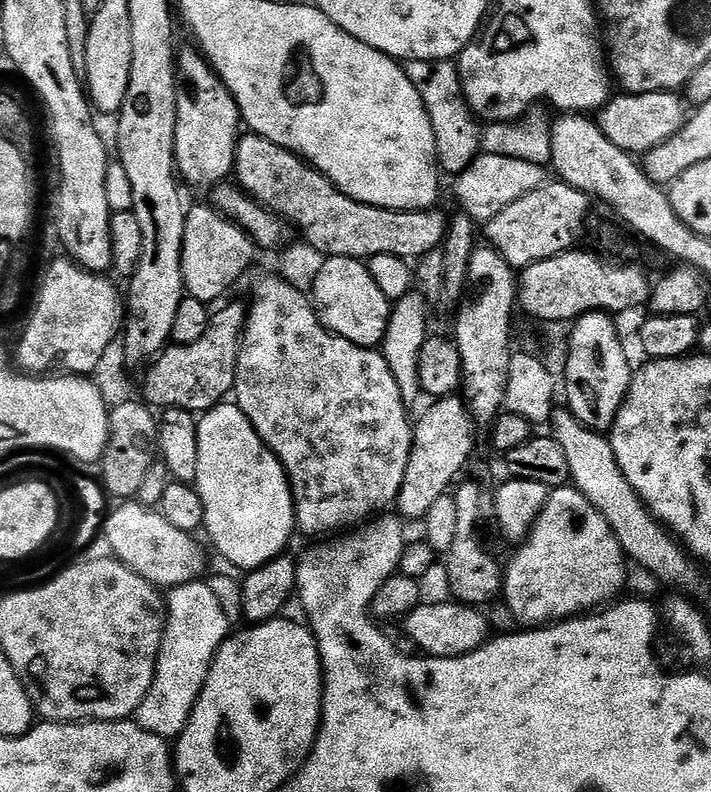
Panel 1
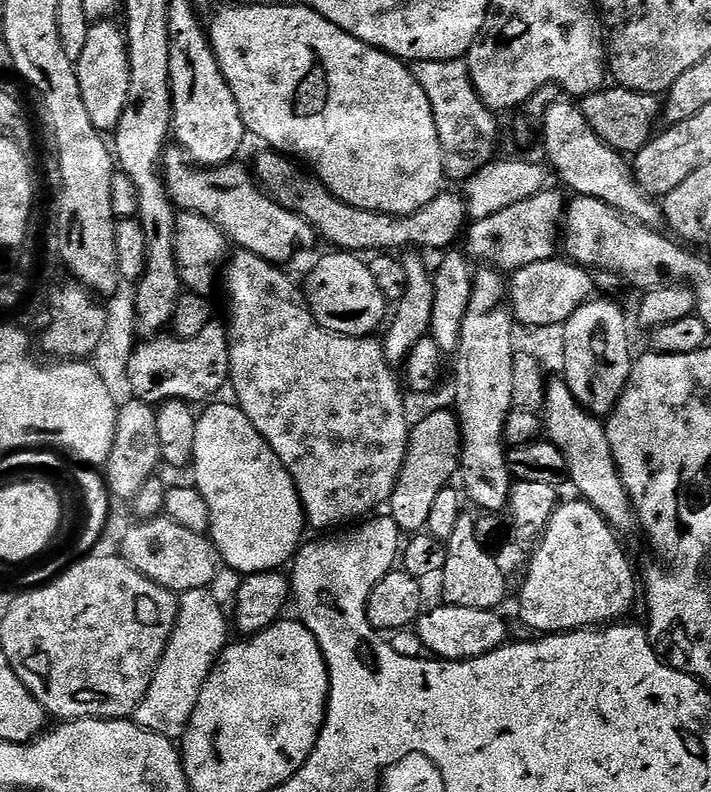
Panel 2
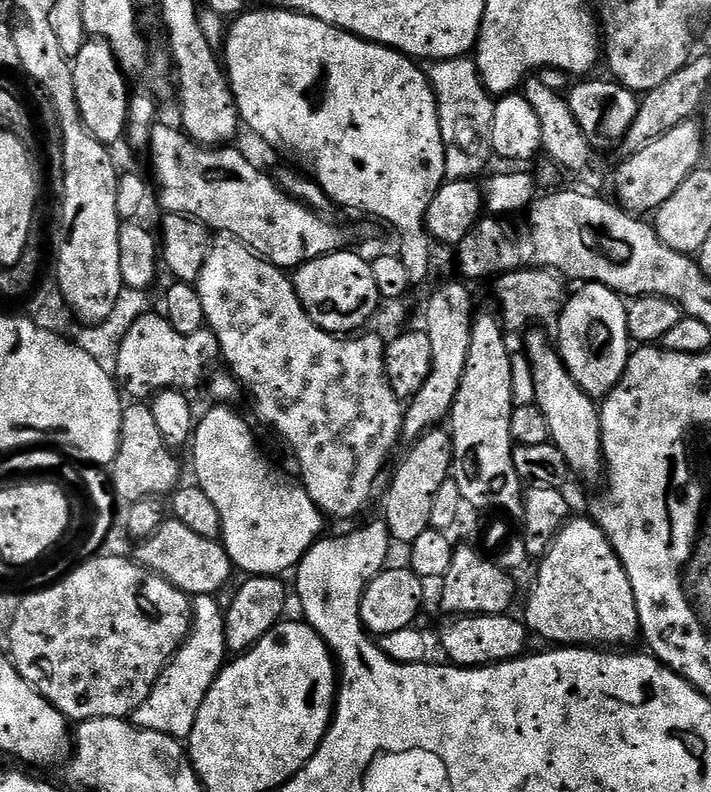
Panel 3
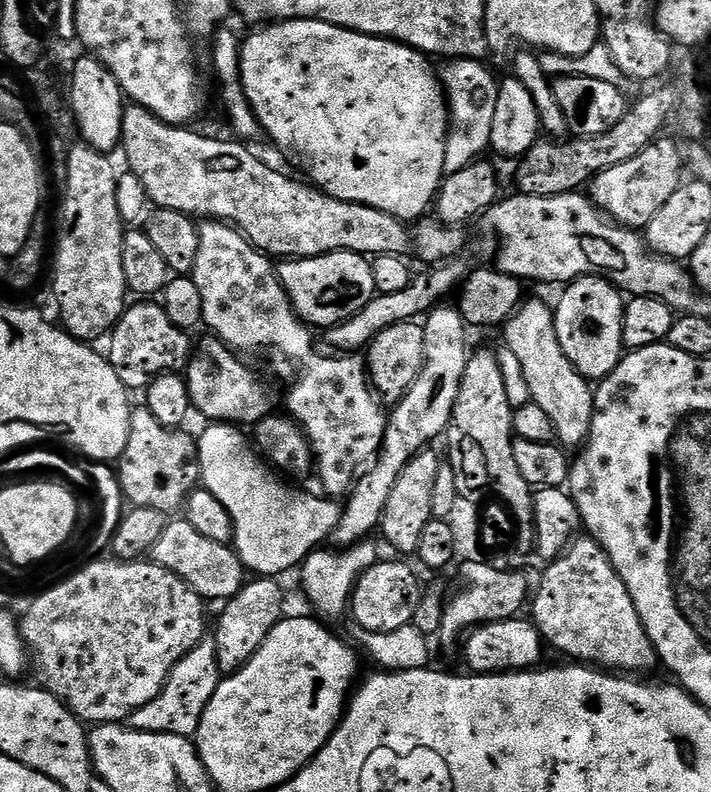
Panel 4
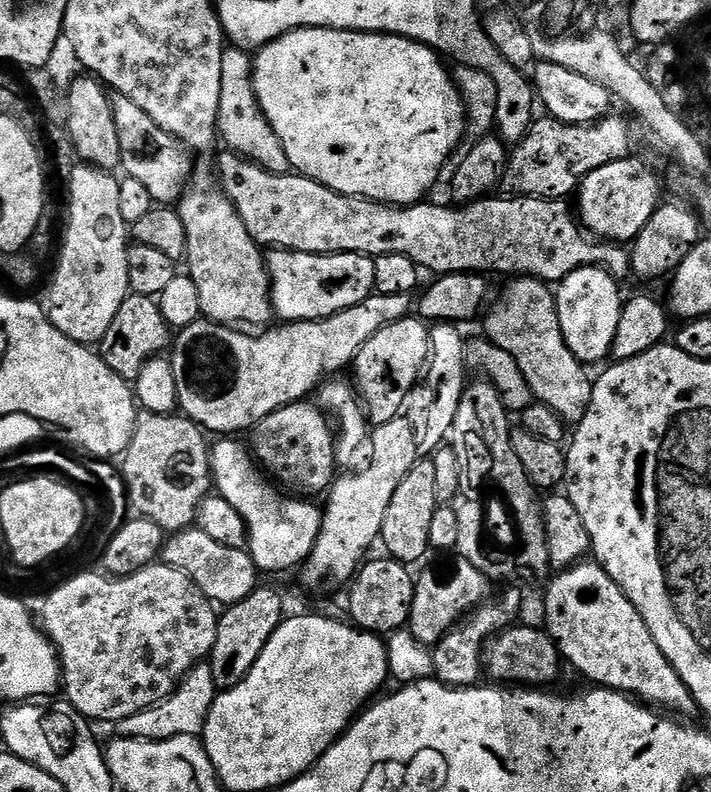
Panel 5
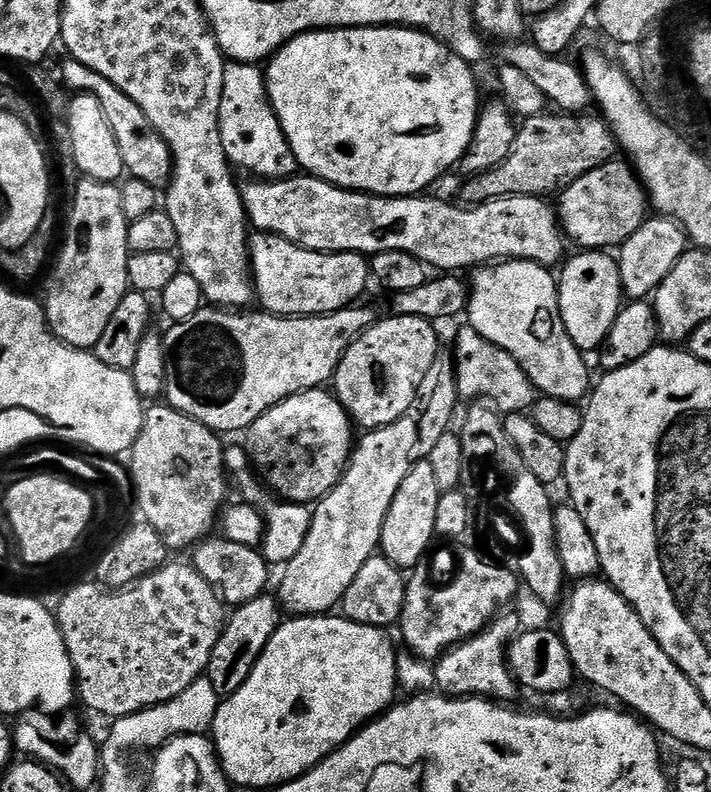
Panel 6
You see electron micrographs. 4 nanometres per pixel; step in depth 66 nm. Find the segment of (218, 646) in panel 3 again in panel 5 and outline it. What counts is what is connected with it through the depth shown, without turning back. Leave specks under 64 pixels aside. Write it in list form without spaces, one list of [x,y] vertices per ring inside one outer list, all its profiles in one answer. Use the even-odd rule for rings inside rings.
[[[201,662],[188,671],[188,675],[177,684],[166,699],[153,708],[142,710],[125,720],[115,721],[114,728],[120,736],[129,736],[135,740],[169,740],[175,736],[199,737],[206,726],[206,718],[214,706],[218,689],[214,686],[214,676],[210,666]]]

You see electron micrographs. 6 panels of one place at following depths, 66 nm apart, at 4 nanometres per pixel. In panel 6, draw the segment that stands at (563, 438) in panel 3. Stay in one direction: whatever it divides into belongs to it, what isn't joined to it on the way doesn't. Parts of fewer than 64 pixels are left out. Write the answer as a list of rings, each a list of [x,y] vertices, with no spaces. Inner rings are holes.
[[[501,260],[494,264],[485,264],[471,273],[470,291],[468,294],[468,306],[466,309],[467,323],[482,338],[486,338],[494,346],[498,346],[502,350],[506,350],[514,358],[514,362],[518,362],[518,366],[522,366],[522,370],[526,374],[526,378],[530,378],[530,382],[536,387],[540,396],[549,396],[550,398],[558,398],[569,402],[580,402],[589,395],[590,380],[588,384],[588,364],[585,353],[581,352],[578,346],[574,346],[574,342],[570,338],[570,334],[566,334],[566,326],[560,317],[560,290],[558,280],[555,275],[551,276],[549,269],[543,264],[534,264],[529,260]]]

